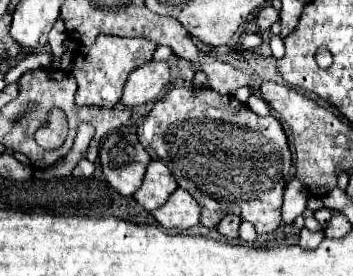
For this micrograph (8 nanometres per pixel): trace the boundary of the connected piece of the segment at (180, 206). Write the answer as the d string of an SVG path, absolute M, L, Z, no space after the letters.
M178 187L152 215L166 229L188 229L200 223L200 205L188 191Z

